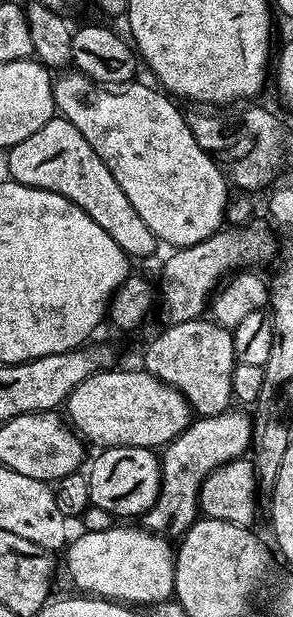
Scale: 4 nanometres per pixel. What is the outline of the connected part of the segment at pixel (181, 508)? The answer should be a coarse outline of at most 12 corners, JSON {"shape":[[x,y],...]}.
{"shape":[[236,409],[194,418],[160,452],[144,530],[184,536],[205,478],[250,450]]}

